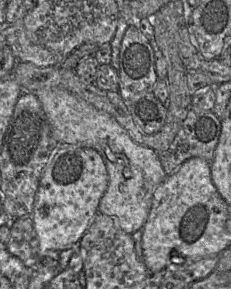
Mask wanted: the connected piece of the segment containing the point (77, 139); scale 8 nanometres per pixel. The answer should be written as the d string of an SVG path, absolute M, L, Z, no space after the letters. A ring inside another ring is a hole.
M52 87L34 94L41 102L52 136L59 144L93 148L102 156L109 181L98 211L115 219L128 234L141 230L148 218L155 189L167 177L158 153L134 142L115 118L66 89Z

